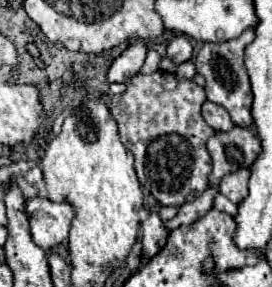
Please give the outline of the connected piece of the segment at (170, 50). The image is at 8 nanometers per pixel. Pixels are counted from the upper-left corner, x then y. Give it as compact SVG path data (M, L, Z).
M178 35L174 37L168 47L166 47L166 57L174 63L174 65L180 65L184 61L188 61L192 57L192 45L190 41L184 37L184 35Z

